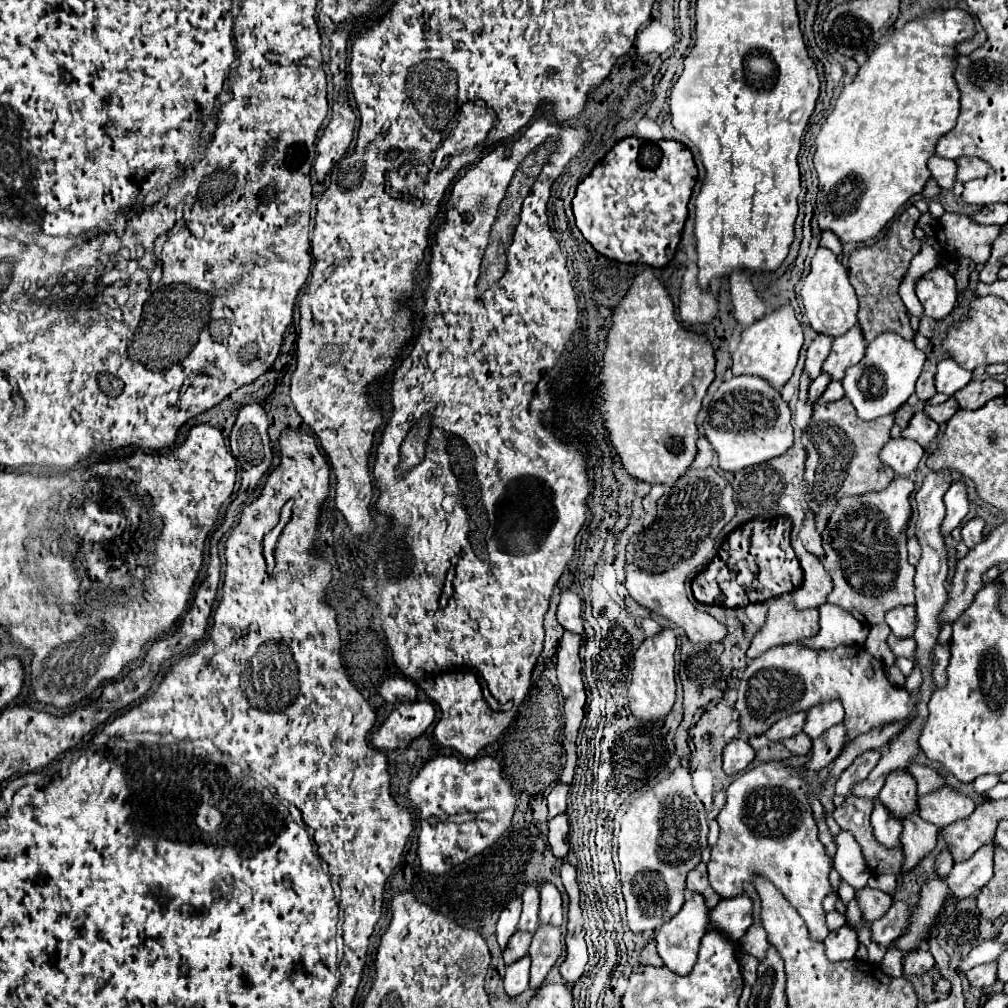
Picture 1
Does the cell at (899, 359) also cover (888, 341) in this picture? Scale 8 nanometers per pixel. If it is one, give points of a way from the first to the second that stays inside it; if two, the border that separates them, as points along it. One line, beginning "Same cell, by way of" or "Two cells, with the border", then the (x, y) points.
Same cell, by way of (891, 351)

